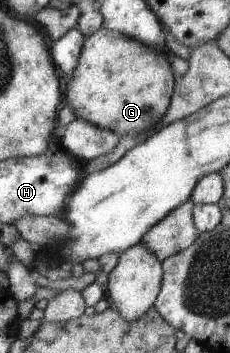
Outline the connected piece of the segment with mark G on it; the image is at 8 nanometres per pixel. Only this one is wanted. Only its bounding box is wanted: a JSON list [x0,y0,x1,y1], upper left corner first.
[65,27,174,138]

